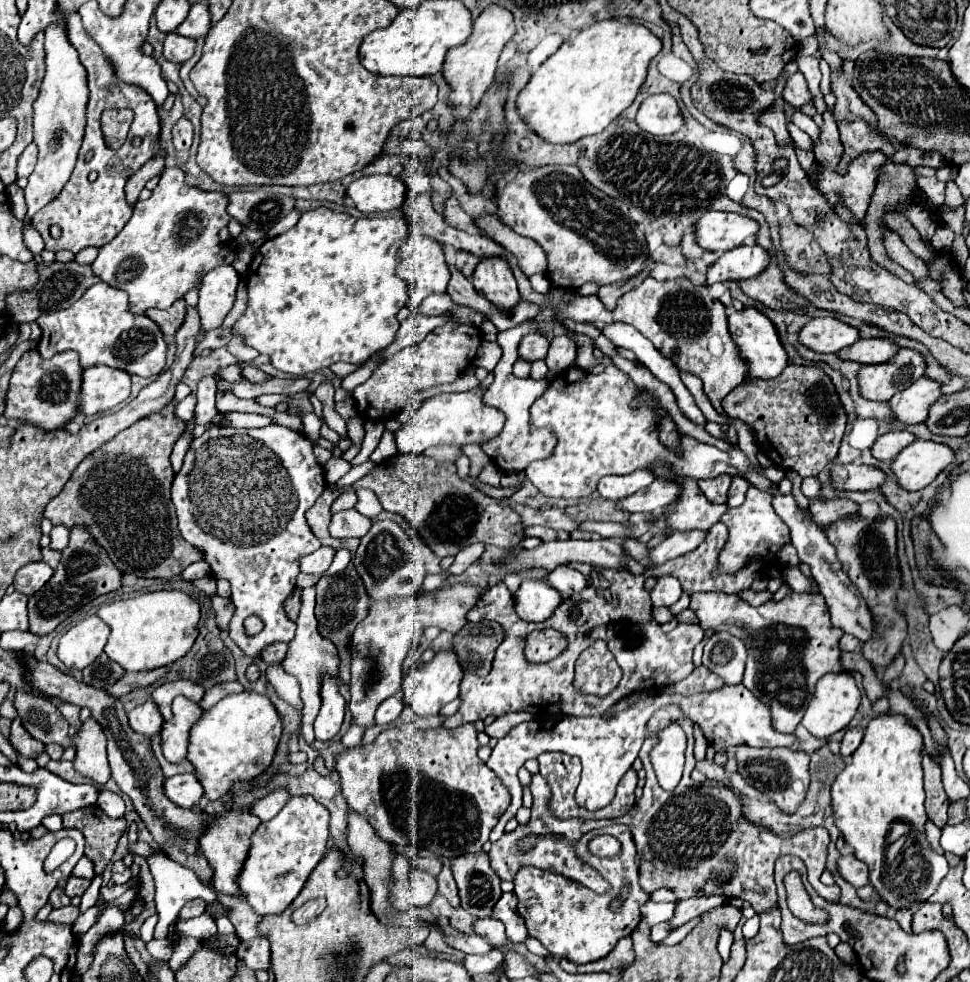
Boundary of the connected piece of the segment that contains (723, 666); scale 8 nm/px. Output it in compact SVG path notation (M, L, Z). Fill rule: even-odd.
M727 633L711 635L703 649L703 665L711 673L721 677L725 685L741 683L745 659L747 659L745 645Z

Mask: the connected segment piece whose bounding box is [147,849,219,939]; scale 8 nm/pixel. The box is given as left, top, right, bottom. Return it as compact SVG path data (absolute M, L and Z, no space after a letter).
M153 849L153 855L147 857L147 863L149 863L151 875L153 875L153 879L155 879L155 887L157 887L157 893L155 893L155 909L157 909L157 915L159 915L159 923L157 923L157 927L155 927L155 939L167 937L167 929L169 929L171 921L179 915L181 907L183 907L187 901L199 897L199 899L205 901L207 907L213 905L213 903L219 903L215 891L209 889L207 885L203 885L203 883L199 881L199 877L197 877L191 869L187 869L187 867L183 867L183 865L171 861L171 859L167 859L159 849Z

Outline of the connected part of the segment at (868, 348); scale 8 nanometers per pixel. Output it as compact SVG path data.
M857 339L851 347L845 347L837 353L843 361L855 361L861 365L875 365L885 363L899 351L897 345L893 345L889 339Z

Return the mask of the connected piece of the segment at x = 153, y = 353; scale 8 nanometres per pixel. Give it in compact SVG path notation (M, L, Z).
M95 283L71 307L41 315L37 323L43 331L37 343L41 359L51 359L61 351L73 349L79 353L79 365L83 369L107 365L127 371L129 375L157 377L165 367L167 343L159 327L145 315L127 315L127 295L107 287L105 283Z

